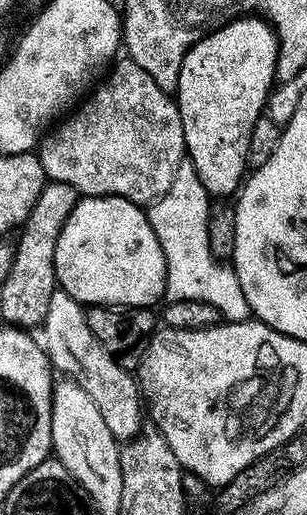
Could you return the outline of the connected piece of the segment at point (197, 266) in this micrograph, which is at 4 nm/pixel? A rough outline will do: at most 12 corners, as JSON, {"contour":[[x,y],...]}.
{"contour":[[181,162],[149,223],[167,264],[165,298],[250,321],[232,265],[213,257],[211,195]]}

